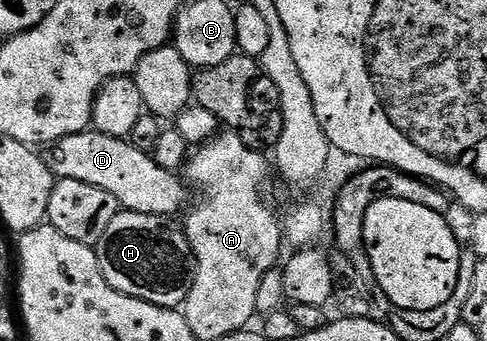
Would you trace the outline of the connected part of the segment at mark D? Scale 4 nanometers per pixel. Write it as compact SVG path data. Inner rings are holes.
M95 130L79 132L70 134L70 138L62 138L57 144L47 145L43 157L46 166L56 175L57 180L74 178L74 182L90 182L90 186L98 186L100 189L114 194L114 198L118 198L121 209L126 212L172 218L175 217L174 214L180 207L183 209L189 203L189 189L186 187L185 181L177 173L158 166L158 162L153 160L149 153L134 150L134 146L128 143L127 139L110 138Z

